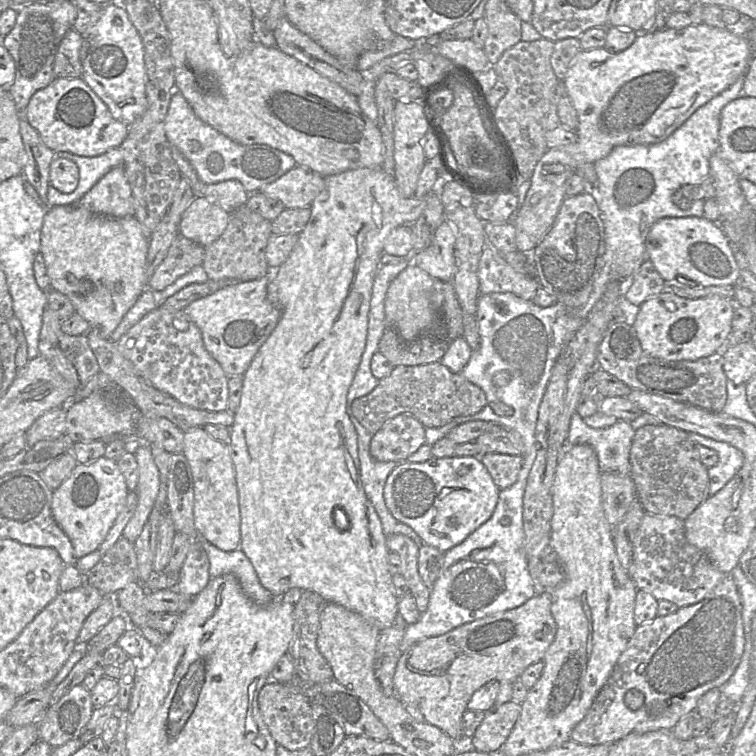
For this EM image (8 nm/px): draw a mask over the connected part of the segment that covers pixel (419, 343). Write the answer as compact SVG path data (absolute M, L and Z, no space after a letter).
M437 281L435 289L443 294L443 303L439 309L434 325L421 337L406 341L402 339L395 330L387 328L379 342L378 351L380 351L393 366L415 366L439 362L446 354L450 344L464 333L462 309L456 295L452 281Z

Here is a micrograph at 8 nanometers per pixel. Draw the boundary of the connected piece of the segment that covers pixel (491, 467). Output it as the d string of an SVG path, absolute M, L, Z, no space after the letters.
M487 453L481 457L494 483L500 490L512 486L518 479L523 457L499 453Z

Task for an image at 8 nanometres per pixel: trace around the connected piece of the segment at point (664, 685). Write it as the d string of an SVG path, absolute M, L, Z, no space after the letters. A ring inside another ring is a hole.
M726 576L702 601L637 626L588 712L571 731L570 740L583 745L610 745L632 732L672 730L684 715L696 710L699 699L707 691L720 689L737 669L745 647L742 607L733 578ZM631 689L644 695L644 704L638 710L631 710L625 704L625 694Z

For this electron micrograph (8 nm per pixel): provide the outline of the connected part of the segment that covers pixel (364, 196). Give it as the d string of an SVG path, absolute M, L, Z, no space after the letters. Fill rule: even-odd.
M381 167L357 168L325 177L325 188L310 205L311 214L305 228L299 233L298 241L278 269L272 271L268 285L268 299L280 309L280 319L261 345L250 366L243 375L240 404L234 413L230 427L229 449L235 469L241 517L240 548L251 560L264 588L275 597L282 597L291 588L312 590L328 603L336 603L360 614L380 631L392 626L398 616L399 598L392 584L393 574L388 566L390 552L386 534L377 512L369 500L360 477L358 436L346 409L347 395L365 349L368 334L369 311L372 287L381 265L384 242L390 232L402 225L411 225L423 213L427 197L403 197L393 174Z

